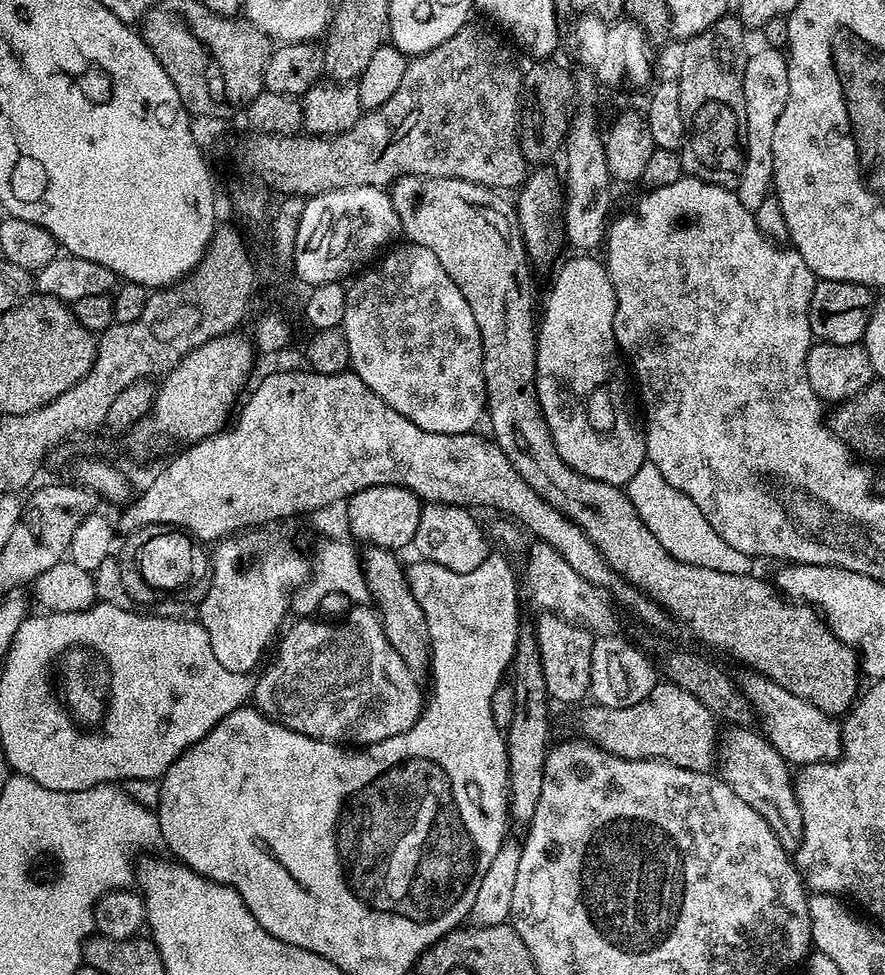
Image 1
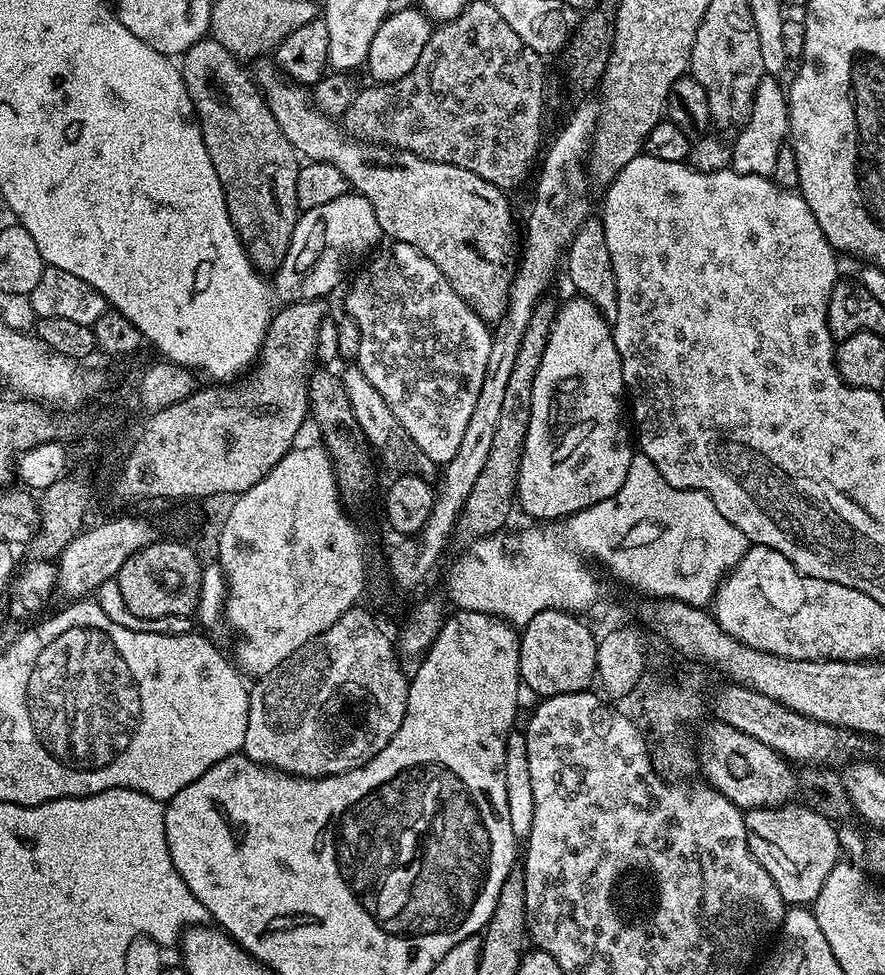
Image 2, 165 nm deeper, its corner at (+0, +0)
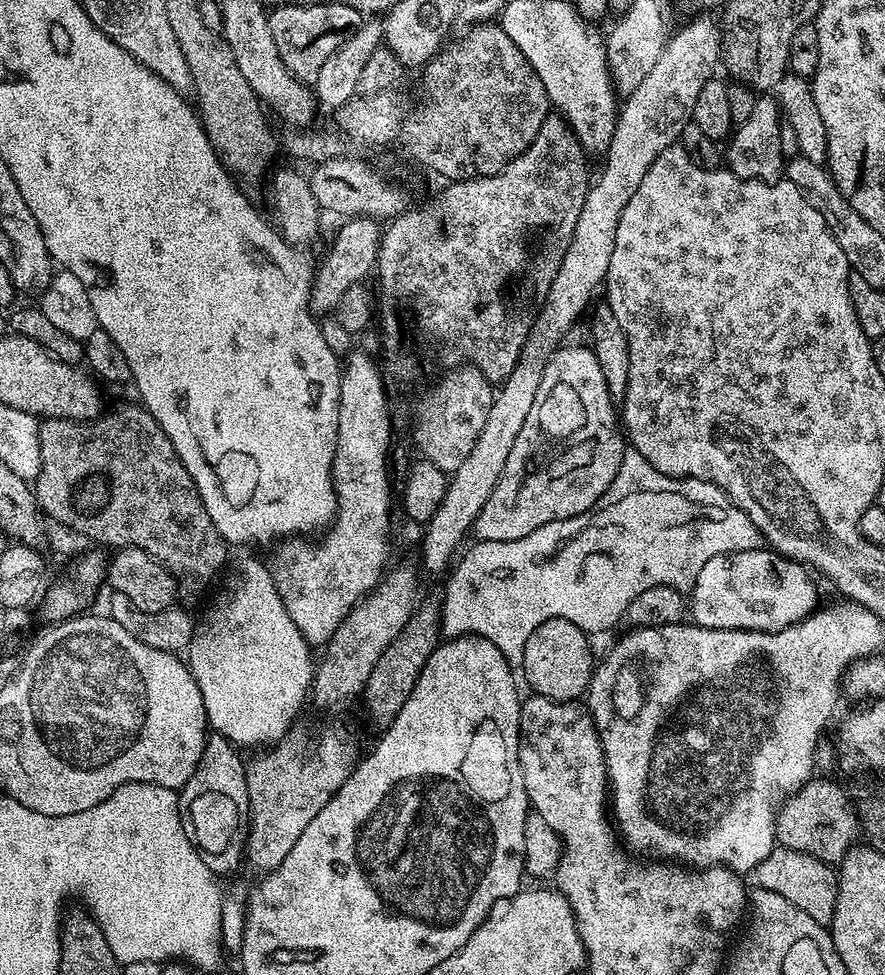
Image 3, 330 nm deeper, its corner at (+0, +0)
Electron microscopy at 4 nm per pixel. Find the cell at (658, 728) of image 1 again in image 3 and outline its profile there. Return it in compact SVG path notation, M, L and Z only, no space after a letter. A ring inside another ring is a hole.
M819 778L808 780L779 805L776 814L776 839L779 847L798 850L833 866L839 865L848 855L850 849L857 843L856 835L859 837L861 832L860 820L856 816L853 801L848 801L847 794L832 780Z

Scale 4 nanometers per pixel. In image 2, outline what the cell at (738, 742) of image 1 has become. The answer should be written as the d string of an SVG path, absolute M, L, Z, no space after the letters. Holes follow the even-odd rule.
M789 802L778 808L747 809L744 821L750 854L774 878L785 905L811 905L818 898L818 890L822 890L822 882L830 878L830 870L842 860L837 825L800 802Z

